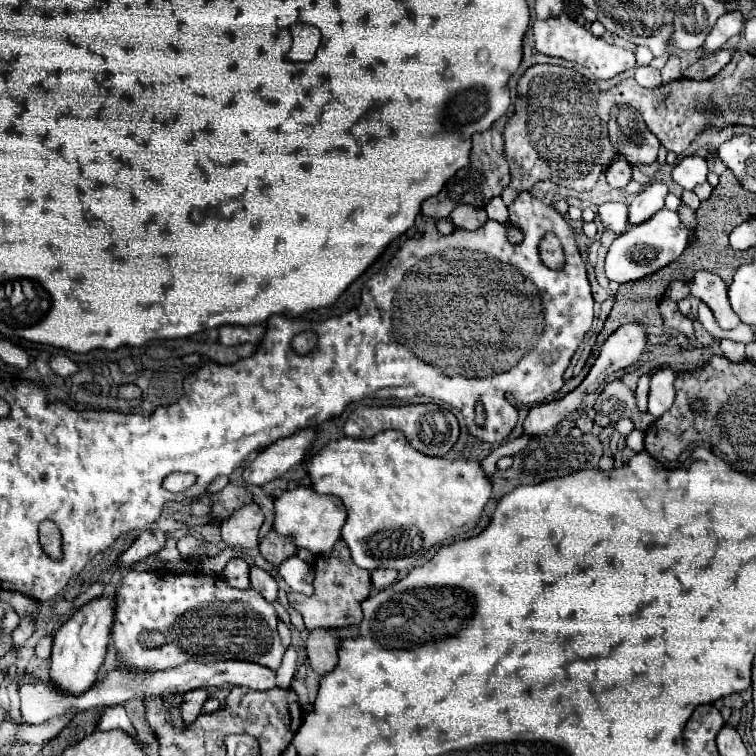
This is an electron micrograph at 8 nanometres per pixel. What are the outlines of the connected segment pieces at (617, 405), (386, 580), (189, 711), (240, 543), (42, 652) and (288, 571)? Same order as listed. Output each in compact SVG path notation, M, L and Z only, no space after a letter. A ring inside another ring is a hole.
M616 379L604 387L604 391L596 399L594 411L596 411L594 423L598 427L608 427L622 417L632 419L638 431L646 431L654 423L654 417L650 413L638 411L634 393L620 379Z
M376 569L372 571L372 583L376 589L388 587L398 579L398 571L396 569Z
M194 689L190 693L186 693L180 701L180 715L182 715L182 721L186 725L190 725L200 713L202 713L202 705L204 701L208 699L208 691L206 689Z
M256 503L242 505L222 523L222 539L230 547L258 549L258 531L264 523L264 513Z
M48 635L48 637L42 637L42 639L36 643L34 653L36 653L40 659L48 661L48 659L50 659L50 649L52 649L52 637Z
M290 557L278 567L278 573L288 583L288 587L292 591L298 591L298 593L304 593L304 595L314 593L314 585L312 585L314 571L306 561L302 561L298 557Z

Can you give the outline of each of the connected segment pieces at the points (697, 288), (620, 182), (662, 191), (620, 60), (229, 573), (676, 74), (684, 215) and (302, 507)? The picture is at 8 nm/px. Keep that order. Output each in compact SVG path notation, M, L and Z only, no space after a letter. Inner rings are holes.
M696 271L690 281L690 291L712 309L722 329L734 329L740 323L738 315L728 303L728 287L718 275L710 271Z
M614 157L612 163L606 169L606 181L612 189L622 189L628 185L632 177L632 167L626 165L626 161L622 161L620 157Z
M664 181L648 183L640 193L636 193L634 201L630 203L630 211L628 211L630 225L640 225L642 221L650 219L656 211L660 211L664 207L666 195L668 195L668 187Z
M562 13L560 19L554 21L534 21L532 23L532 33L534 33L534 43L540 53L552 55L552 57L562 57L568 61L574 61L582 67L586 67L596 79L612 79L618 73L624 73L636 65L636 59L632 51L620 49L616 45L606 43L600 37L594 37L588 29L572 21L566 13Z
M240 557L230 559L222 571L222 577L226 579L228 585L236 587L236 589L246 589L250 587L250 579L248 579L248 563Z
M670 57L668 63L662 67L662 83L670 83L670 81L676 81L680 77L682 77L680 59L678 57Z
M683 202L680 204L678 210L678 215L682 223L689 229L693 229L696 226L696 213L690 207L685 205Z
M296 487L284 491L276 499L276 519L274 529L282 535L294 537L294 543L300 549L310 549L312 553L328 553L340 539L340 531L346 523L346 507L334 495L320 495L312 487Z

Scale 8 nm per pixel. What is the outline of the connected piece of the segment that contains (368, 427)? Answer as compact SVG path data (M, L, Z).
M434 403L404 405L404 407L358 407L344 423L344 433L354 439L368 439L374 437L378 431L386 429L400 429L414 449L434 457L444 457L460 435L460 425L454 413Z

